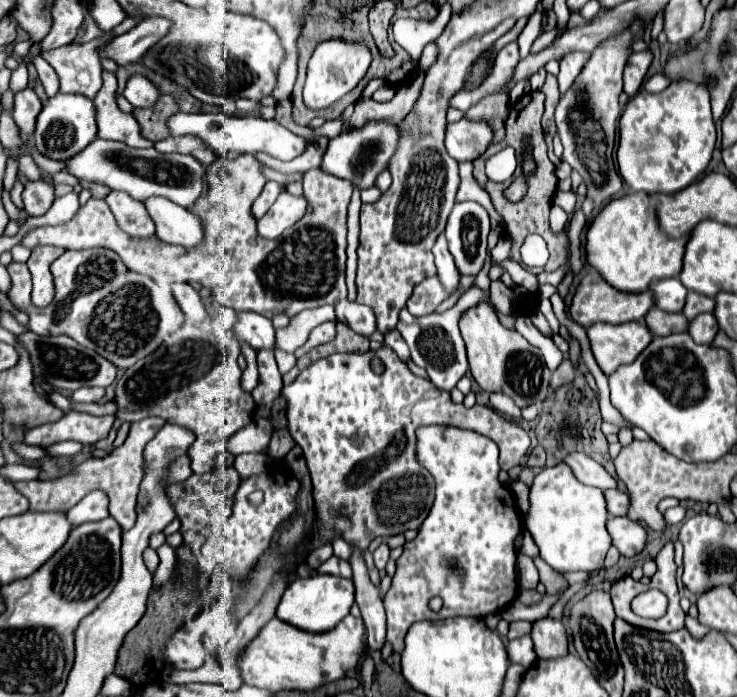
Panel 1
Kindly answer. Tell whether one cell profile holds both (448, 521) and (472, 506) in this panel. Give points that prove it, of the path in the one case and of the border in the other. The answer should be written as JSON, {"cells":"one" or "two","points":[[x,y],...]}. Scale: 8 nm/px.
{"cells":"one","points":[[457,511]]}

